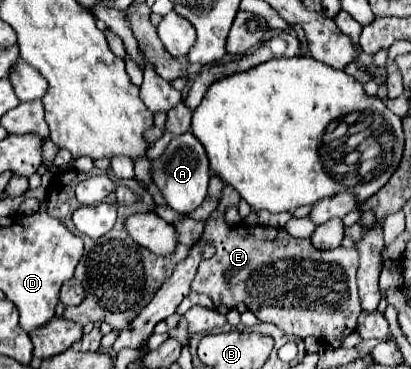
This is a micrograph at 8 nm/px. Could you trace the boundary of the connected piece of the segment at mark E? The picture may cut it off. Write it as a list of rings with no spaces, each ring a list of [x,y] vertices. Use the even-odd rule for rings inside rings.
[[[225,186],[219,208],[211,214],[207,220],[205,232],[201,240],[207,240],[215,244],[215,254],[209,260],[203,260],[199,264],[197,276],[191,284],[193,292],[207,294],[217,306],[235,308],[239,302],[243,302],[253,314],[257,314],[263,322],[273,322],[279,328],[293,332],[301,338],[315,336],[317,340],[327,340],[329,346],[339,346],[341,338],[351,334],[357,324],[357,316],[361,314],[361,306],[357,300],[357,250],[347,248],[335,248],[335,250],[317,250],[309,240],[293,238],[285,232],[285,228],[265,228],[265,226],[237,226],[231,228],[223,220],[223,210],[227,206],[237,206],[241,196],[233,190],[233,186]]]

